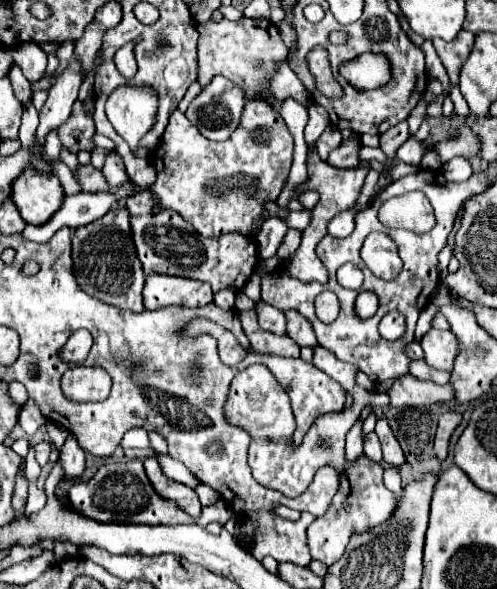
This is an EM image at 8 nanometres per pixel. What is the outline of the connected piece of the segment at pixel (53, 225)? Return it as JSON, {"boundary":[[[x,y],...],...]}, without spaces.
{"boundary":[[[110,193],[68,195],[66,201],[62,201],[62,209],[58,209],[58,213],[54,213],[54,217],[46,225],[26,225],[22,233],[30,241],[46,243],[62,225],[76,229],[100,219],[102,215],[106,215],[106,211],[110,211],[114,199],[116,197]]]}

